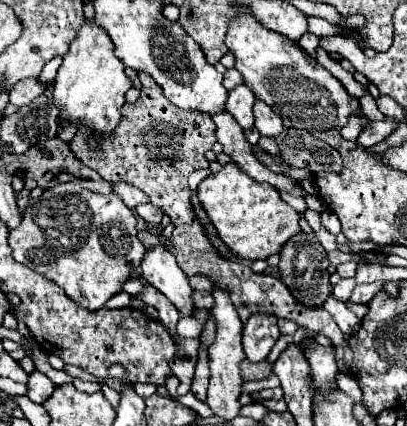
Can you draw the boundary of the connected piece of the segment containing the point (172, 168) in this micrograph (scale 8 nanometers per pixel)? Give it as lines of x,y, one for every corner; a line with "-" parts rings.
140,72
138,78
142,82
140,98
134,104
122,106
120,124
116,130
102,136
99,140
100,150
95,151
88,146
87,139
91,131
83,127
70,142
72,154
88,168
94,168
112,186
116,182
126,182
140,188
144,194
148,194
152,204
158,206
166,216
170,216
174,224
174,232
166,248
178,260
178,266
184,270
186,276
196,276
196,274
206,276
214,286
226,290
230,294
234,308
240,312
240,320
244,324
254,312
260,312
260,314
266,312
278,318
294,320
300,328
310,328
320,334
326,334
336,346
338,368
348,370
352,352
346,344
346,336
340,332
340,328
336,326
336,322
324,308
298,308
298,302
290,296
290,290
286,288
286,284
282,284
280,278
254,274
246,264
222,260
216,254
214,246
208,242
204,234
204,228
200,226
198,218
192,212
192,204
190,204
192,190
188,188
190,172
198,168
208,168
208,160
204,152
210,150
216,142
214,122
206,114
174,108
174,104
170,104
170,100
162,96
162,90
158,88
158,84
150,80
150,76

